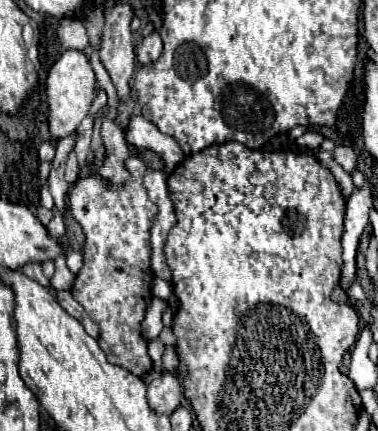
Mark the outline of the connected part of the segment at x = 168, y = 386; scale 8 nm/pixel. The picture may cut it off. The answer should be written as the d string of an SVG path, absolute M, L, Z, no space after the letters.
M165 372L161 378L153 380L147 386L147 402L157 414L171 414L183 396L181 382L175 374Z

